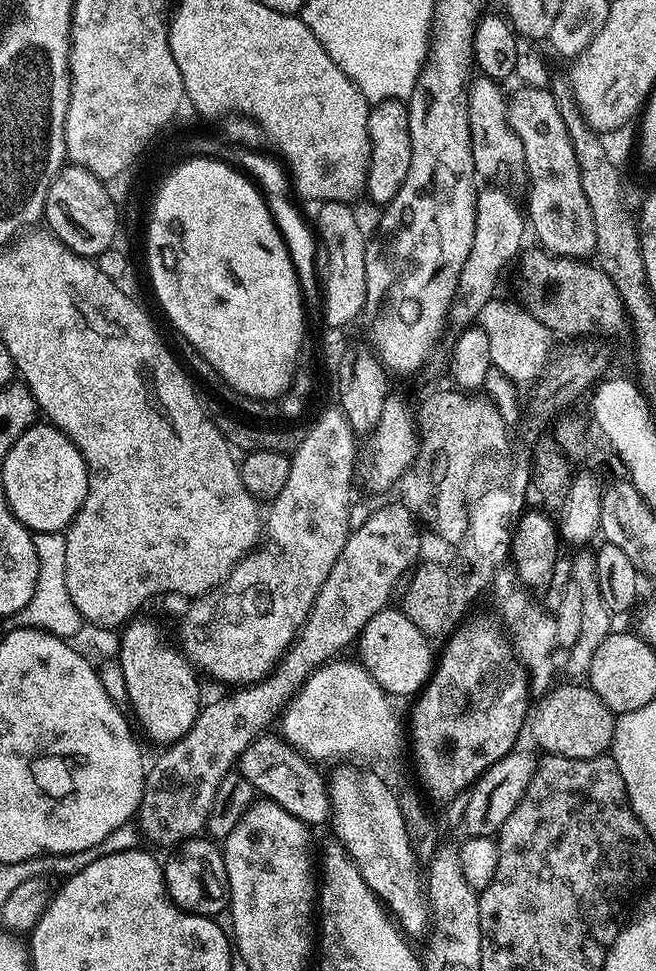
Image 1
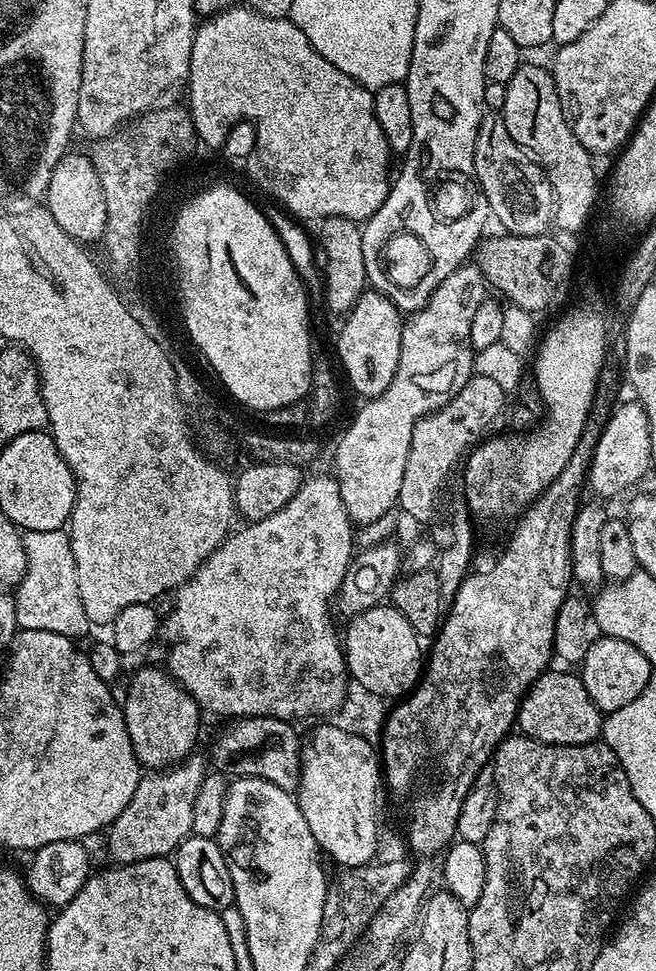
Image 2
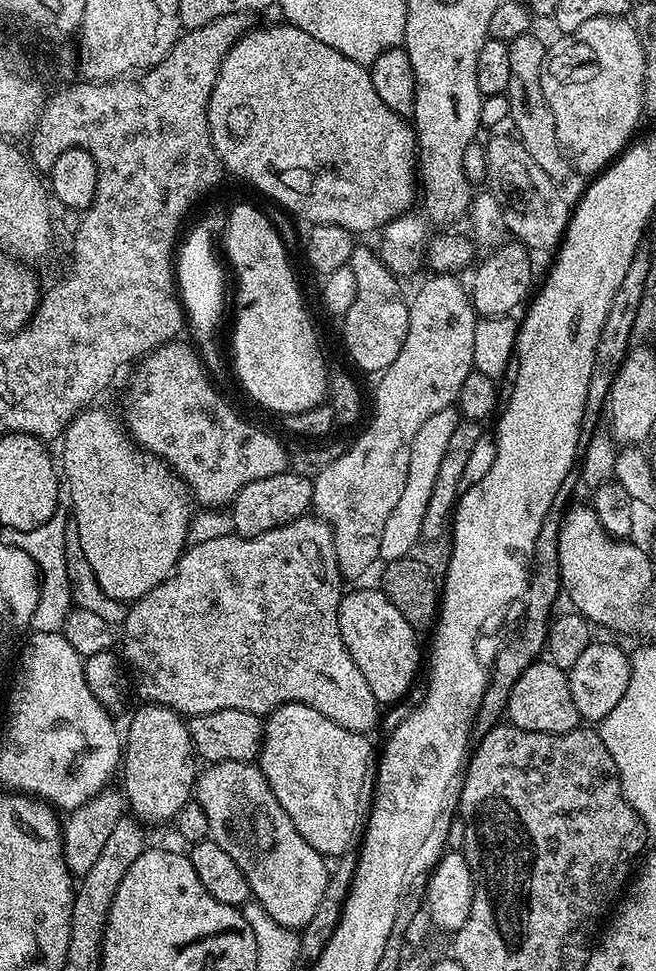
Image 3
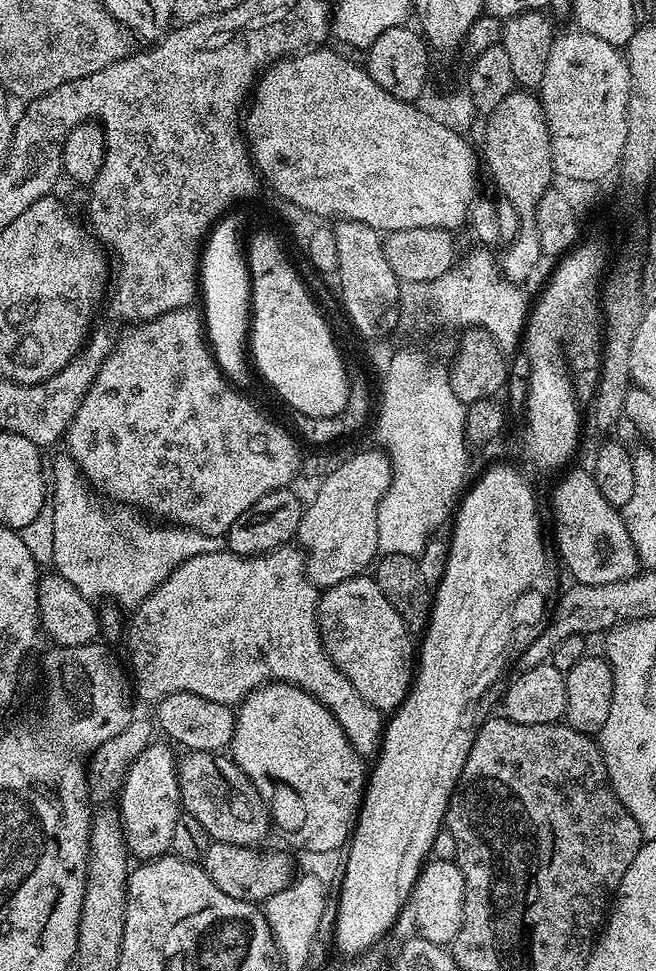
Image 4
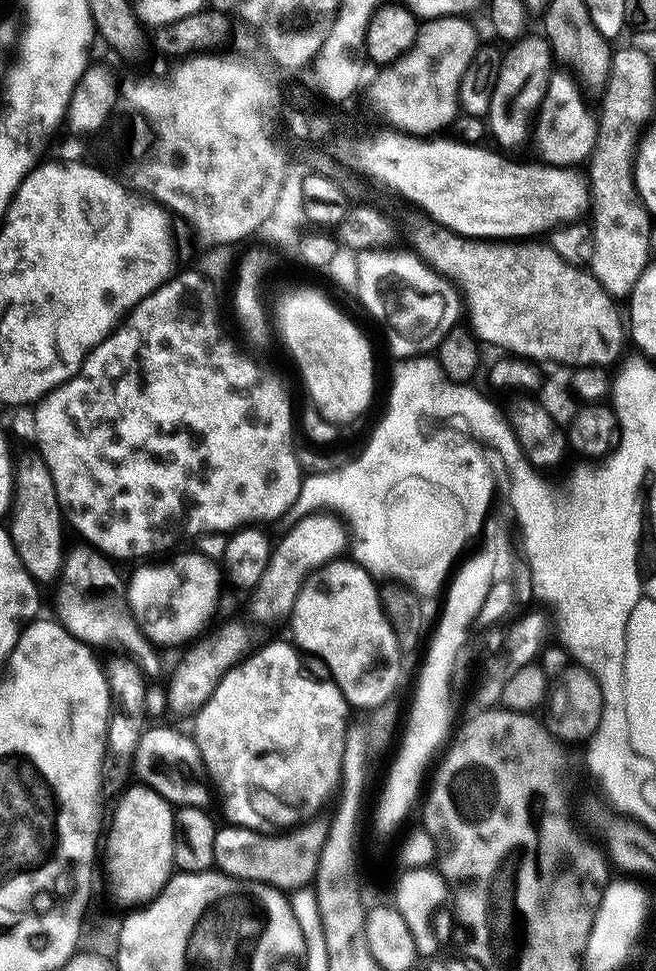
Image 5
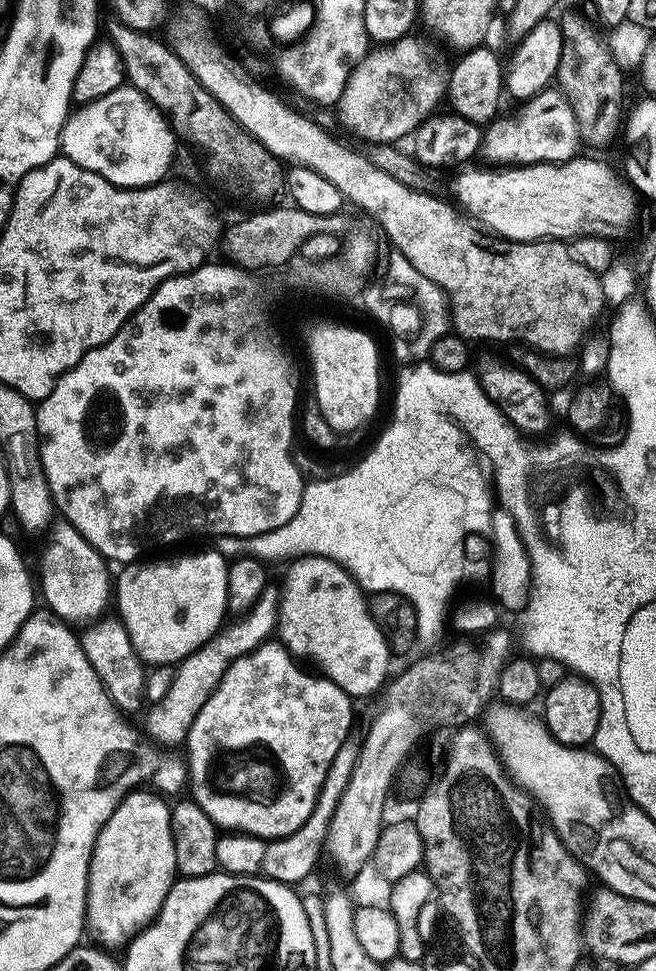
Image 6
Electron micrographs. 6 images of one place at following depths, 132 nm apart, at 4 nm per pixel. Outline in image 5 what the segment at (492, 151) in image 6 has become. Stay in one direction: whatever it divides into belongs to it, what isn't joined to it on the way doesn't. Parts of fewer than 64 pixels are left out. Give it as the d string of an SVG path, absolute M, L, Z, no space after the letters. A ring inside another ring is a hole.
M571 75L568 76L549 76L548 89L544 91L544 100L534 120L534 140L536 136L539 159L553 166L580 166L580 163L583 165L595 146L597 117L588 113L588 108L576 89L577 81Z

